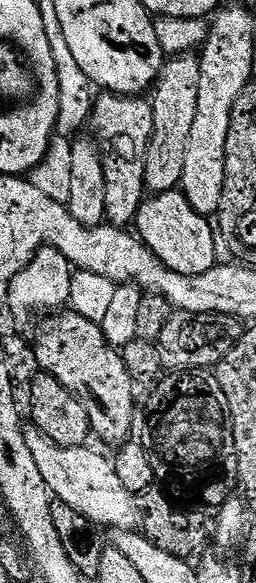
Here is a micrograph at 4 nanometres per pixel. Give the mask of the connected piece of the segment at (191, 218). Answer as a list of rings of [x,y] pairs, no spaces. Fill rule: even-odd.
[[[175,189],[145,199],[140,205],[134,228],[143,243],[168,269],[187,277],[196,277],[214,268],[218,262],[216,230],[210,223],[207,217],[192,208],[179,189]]]

